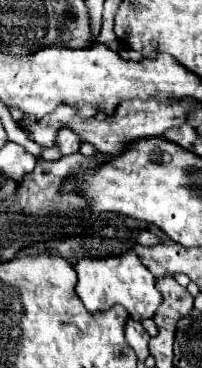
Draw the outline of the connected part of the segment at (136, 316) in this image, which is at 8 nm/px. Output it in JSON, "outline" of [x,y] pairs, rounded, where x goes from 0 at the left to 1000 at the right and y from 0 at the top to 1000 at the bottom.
{"outline":[[[629,679],[599,696],[550,696],[500,707],[411,701],[381,712],[371,734],[391,750],[371,793],[391,799],[421,837],[450,848],[530,842],[559,826],[599,826],[658,870],[718,870],[757,864],[767,842],[797,826],[797,799],[767,783],[767,750],[738,739],[728,723],[698,717],[698,707],[658,679]]]}

